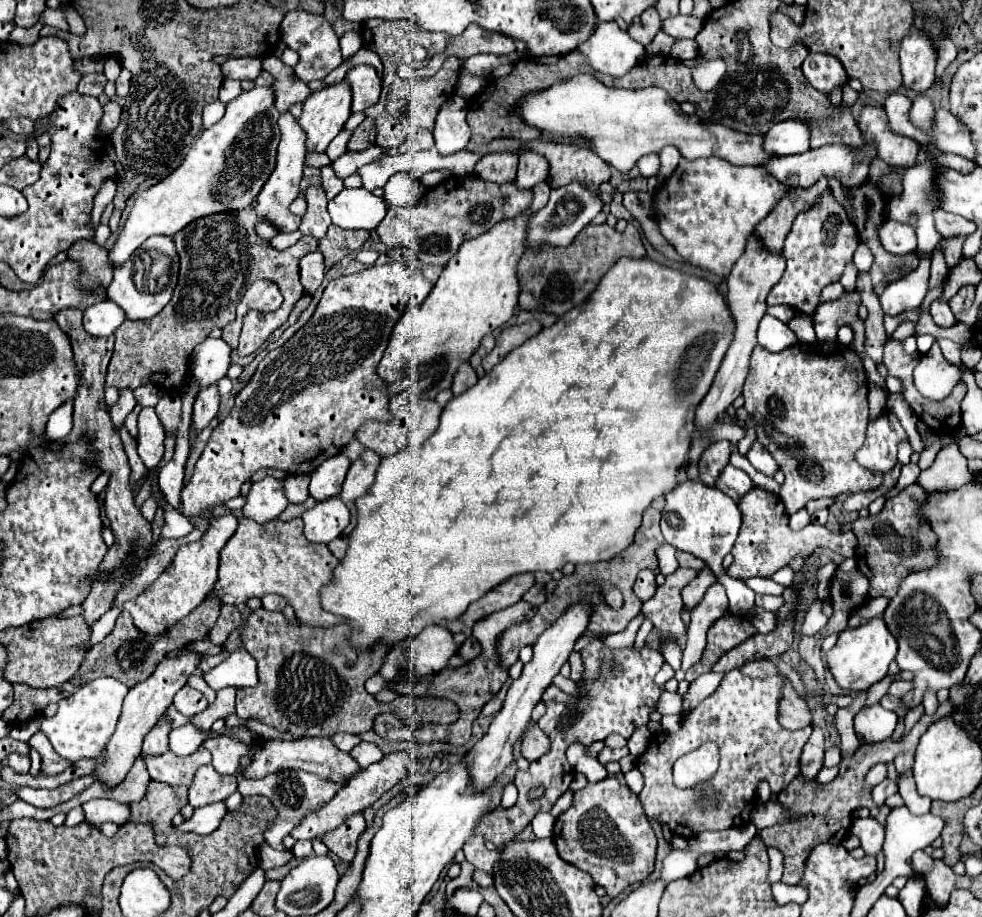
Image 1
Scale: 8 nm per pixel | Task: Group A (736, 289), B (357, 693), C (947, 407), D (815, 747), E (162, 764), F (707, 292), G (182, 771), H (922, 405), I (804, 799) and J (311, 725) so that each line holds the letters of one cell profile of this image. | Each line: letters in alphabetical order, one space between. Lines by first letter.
A
B J
C H
D
E G
F
I

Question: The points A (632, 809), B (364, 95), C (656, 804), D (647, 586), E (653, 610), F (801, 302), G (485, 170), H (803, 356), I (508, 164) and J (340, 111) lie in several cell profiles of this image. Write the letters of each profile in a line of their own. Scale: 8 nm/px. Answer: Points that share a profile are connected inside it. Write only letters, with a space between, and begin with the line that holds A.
A
B
C
D
E
F
G I
H
J

